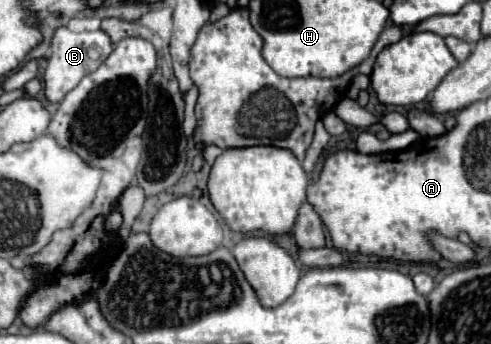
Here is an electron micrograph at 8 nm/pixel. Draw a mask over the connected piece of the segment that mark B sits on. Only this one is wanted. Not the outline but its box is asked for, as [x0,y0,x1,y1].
[44,27,112,103]

